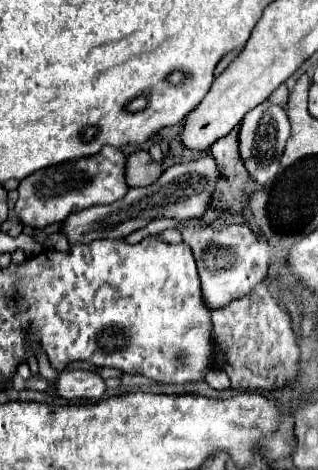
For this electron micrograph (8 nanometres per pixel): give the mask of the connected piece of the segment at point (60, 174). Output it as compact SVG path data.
M104 147L92 157L80 157L76 161L64 161L46 169L40 169L20 181L16 215L24 225L52 225L62 221L68 213L88 209L92 205L110 205L128 193L126 161L122 149Z

